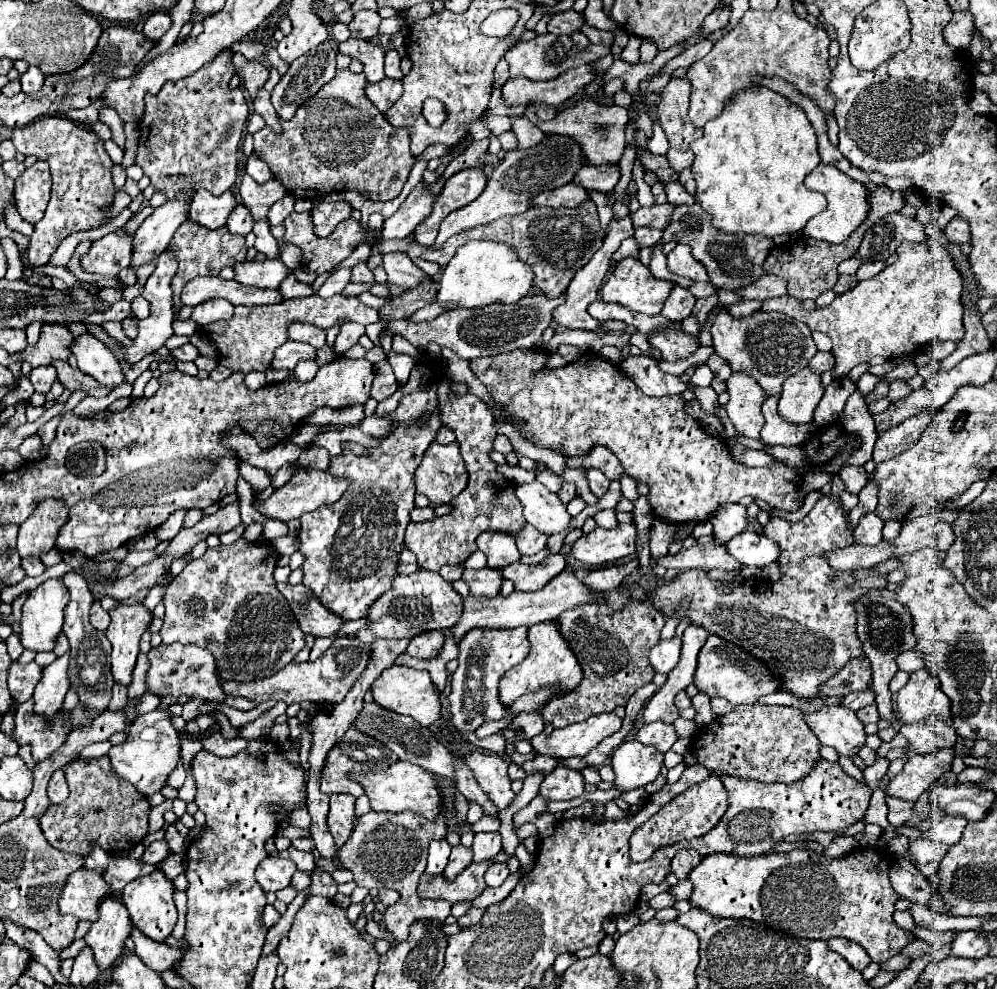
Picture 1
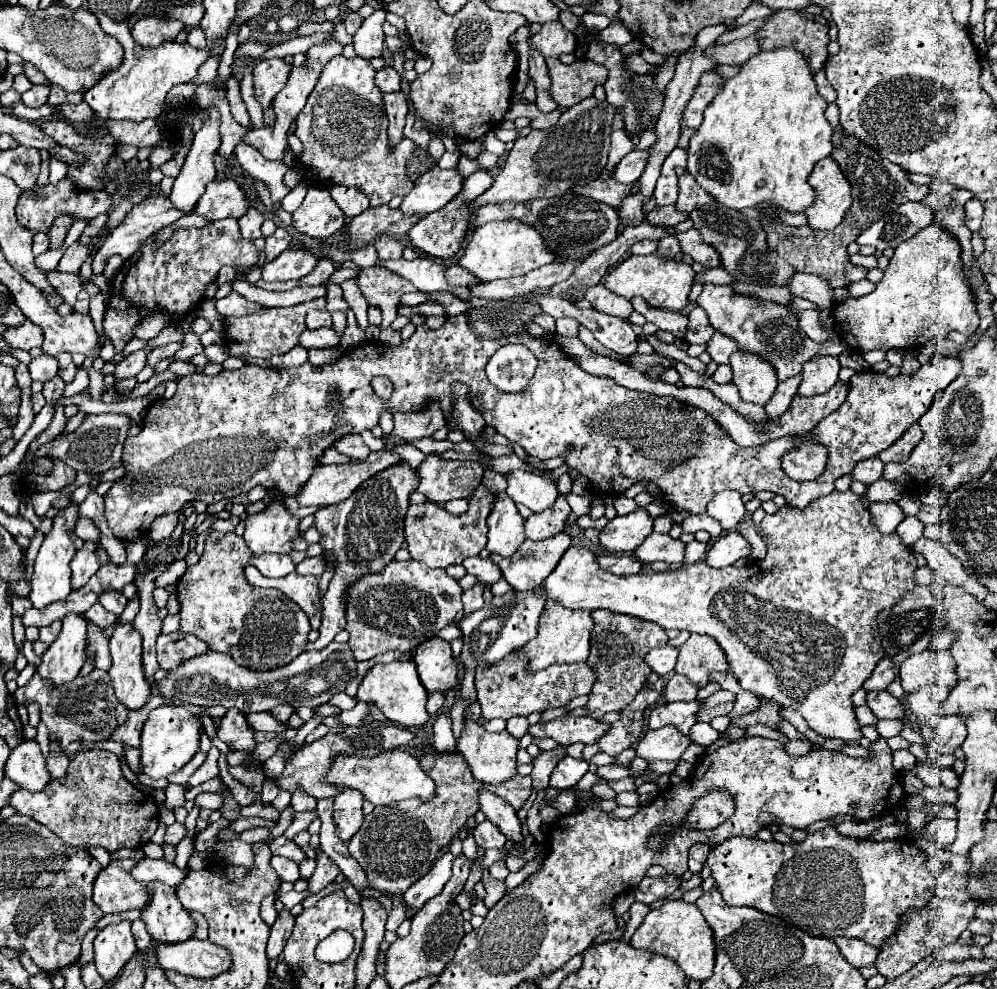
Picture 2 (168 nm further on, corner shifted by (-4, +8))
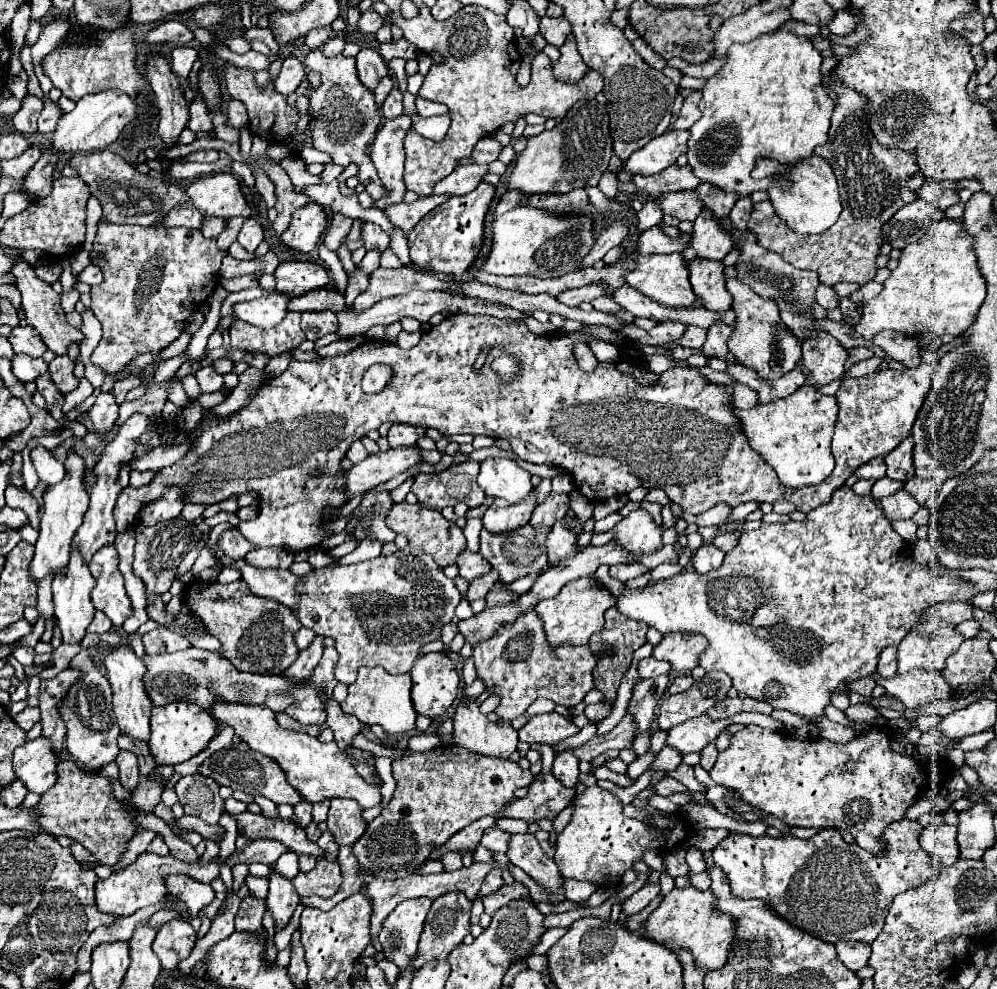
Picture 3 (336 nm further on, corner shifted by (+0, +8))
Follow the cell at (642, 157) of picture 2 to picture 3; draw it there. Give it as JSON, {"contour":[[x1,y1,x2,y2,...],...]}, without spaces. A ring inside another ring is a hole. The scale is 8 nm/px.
{"contour":[[670,131,648,141,648,145,638,149,636,153,632,153,632,157,628,157,628,161,624,161,622,169,632,175,654,175,664,171,666,167,676,163,680,155,686,153,688,135,688,131]]}

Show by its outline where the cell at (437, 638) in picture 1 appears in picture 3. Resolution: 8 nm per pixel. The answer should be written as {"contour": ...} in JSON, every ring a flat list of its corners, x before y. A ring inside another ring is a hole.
{"contour":[[426,653,416,659,412,675,412,701,420,715,440,717,450,709,458,693,460,677,448,655]]}

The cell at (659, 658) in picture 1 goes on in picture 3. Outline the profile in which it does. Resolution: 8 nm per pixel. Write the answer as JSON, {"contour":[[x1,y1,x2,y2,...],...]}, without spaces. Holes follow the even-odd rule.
{"contour":[[646,657,646,659,638,661,638,673,640,673,640,679,658,677,658,675,670,673,670,665,668,665,668,661,658,661,654,657]]}

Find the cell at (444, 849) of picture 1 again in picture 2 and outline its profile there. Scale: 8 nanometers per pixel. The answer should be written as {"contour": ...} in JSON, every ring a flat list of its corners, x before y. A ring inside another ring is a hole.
{"contour":[[450,851,442,853,440,859,430,869,430,873,426,873,420,881,416,881,404,893,404,903,408,907,408,911,406,911,408,919,412,919,424,907,426,901,436,897,444,889,446,881,450,879,450,873,452,873,452,861,454,861,454,855]]}

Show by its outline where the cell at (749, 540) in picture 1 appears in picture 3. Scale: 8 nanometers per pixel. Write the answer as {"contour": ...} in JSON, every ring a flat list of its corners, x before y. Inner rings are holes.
{"contour":[[702,545,696,551,696,559,692,557,692,565,696,567,698,573,708,573,712,569,718,569,724,563,724,551,718,549,716,545]]}

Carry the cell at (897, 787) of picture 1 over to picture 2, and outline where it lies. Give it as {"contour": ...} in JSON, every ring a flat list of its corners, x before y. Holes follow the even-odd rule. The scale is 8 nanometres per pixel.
{"contour":[[944,715,936,729,936,739,926,747,928,751,926,763,936,761,936,757,942,753,954,753,962,745,964,737,966,737,964,719,958,715,948,715,948,717]]}

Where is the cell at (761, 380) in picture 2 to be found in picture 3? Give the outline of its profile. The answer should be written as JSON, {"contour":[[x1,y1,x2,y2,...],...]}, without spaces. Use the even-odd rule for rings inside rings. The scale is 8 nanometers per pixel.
{"contour":[[726,279,726,289,734,297,732,309,736,311,736,327,728,341,730,353,738,359,740,365,756,371,762,381,772,383,792,371,800,361,800,345,796,337,790,333,776,331,776,323,780,323,780,309,774,301,762,299,756,295,748,285,740,283,738,279]]}

